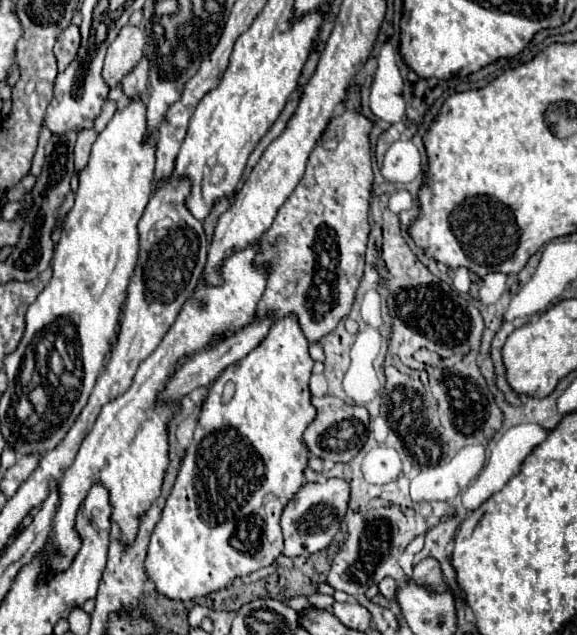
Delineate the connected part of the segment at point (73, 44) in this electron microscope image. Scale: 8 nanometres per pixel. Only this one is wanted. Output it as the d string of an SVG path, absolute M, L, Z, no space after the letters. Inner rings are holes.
M69 25L69 27L63 29L61 35L57 37L55 47L53 47L53 53L55 53L55 57L57 57L59 71L63 71L63 69L77 57L79 41L81 41L81 35L79 35L79 27L77 27L77 25Z

